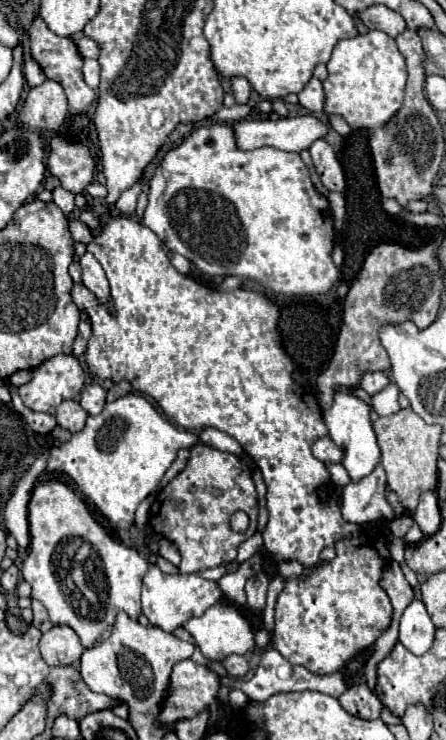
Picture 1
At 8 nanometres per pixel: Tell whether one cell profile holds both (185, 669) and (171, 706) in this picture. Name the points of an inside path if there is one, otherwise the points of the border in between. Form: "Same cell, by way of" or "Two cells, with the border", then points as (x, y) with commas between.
Same cell, by way of (178, 672)

